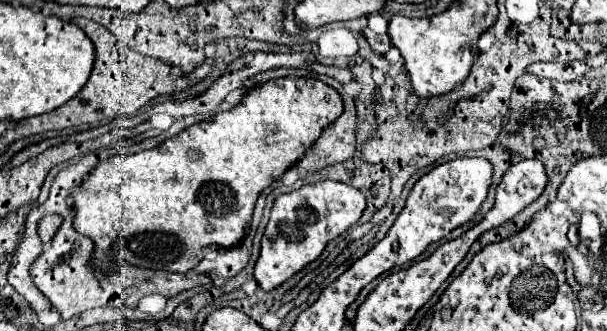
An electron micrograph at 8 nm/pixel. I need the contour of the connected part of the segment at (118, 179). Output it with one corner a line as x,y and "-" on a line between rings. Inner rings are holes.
282,77
282,79
272,79
268,83
256,85
256,89
250,89
248,95
234,109
230,109
226,113
212,115
208,121
202,121
198,125
192,125
192,127
184,129
182,133
178,133
176,137
166,139
162,145
158,145
154,149
140,151
136,155
130,155
130,157
128,155
116,155
116,157
110,157
110,159
104,159
102,163
98,163
94,167
94,171
88,175
88,181
82,183
80,189
74,195
74,199
76,199
74,229
94,241
94,245
96,245
94,265
98,269
108,269
112,263
130,263
130,265
146,267
146,269
166,269
166,271
174,271
174,273
188,273
190,269
194,269
200,263
200,259
202,259
200,249
206,249
206,247
212,247
212,245
230,249
230,247
240,245
240,241
244,239
246,229
252,221
252,211
254,211
254,205
256,205
256,199
260,197
260,193
272,181
280,179
286,173
286,169
290,169
294,163
298,163
302,159
302,145
306,149
312,147
316,143
316,139
320,137
320,133
324,131
324,127
330,125
332,121
336,121
340,115
342,115
342,97
340,97
340,93
334,87
322,83
314,77
308,77
308,79

